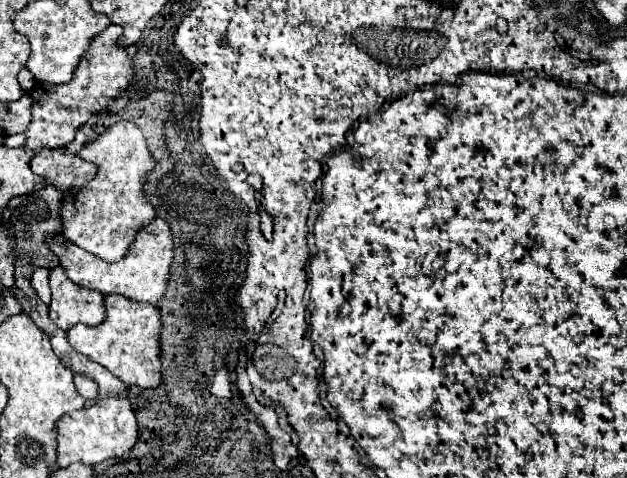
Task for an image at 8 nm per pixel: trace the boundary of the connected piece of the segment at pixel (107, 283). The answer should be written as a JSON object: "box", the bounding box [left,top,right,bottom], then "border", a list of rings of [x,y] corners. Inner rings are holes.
{"box":[49,218,173,306],"border":[[[157,218],[155,222],[151,222],[147,228],[143,228],[139,234],[139,238],[135,238],[135,242],[131,244],[127,256],[115,264],[111,262],[103,262],[101,258],[81,250],[79,246],[71,244],[65,236],[55,236],[49,240],[51,250],[59,256],[61,266],[65,268],[67,276],[77,282],[83,288],[91,288],[91,290],[99,290],[101,294],[119,294],[127,300],[133,302],[145,302],[155,306],[165,290],[167,290],[167,282],[169,282],[169,268],[173,264],[173,234],[171,228],[165,220]]]}

